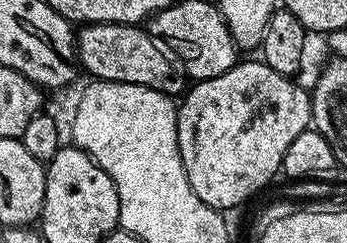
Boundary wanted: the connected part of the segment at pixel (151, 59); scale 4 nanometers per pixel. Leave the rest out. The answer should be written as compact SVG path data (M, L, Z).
M91 22L82 25L76 35L79 66L84 73L86 70L90 74L90 79L139 84L170 96L186 93L185 75L174 62L163 56L163 52L159 52L159 48L155 48L155 40L151 40L148 29L128 22Z

